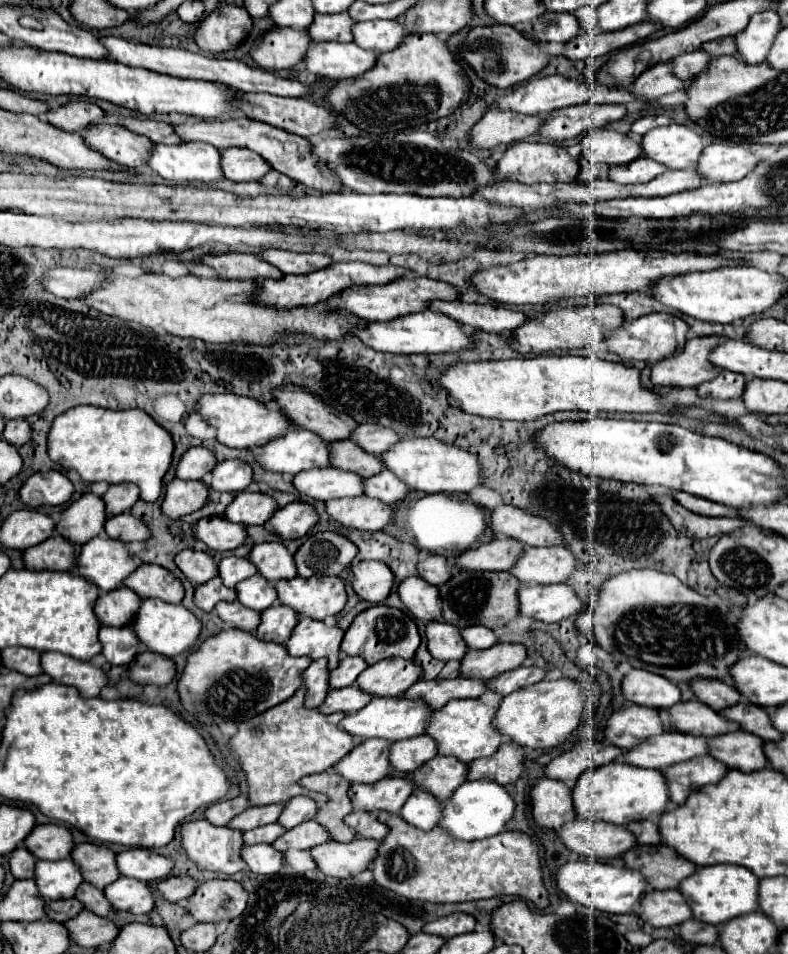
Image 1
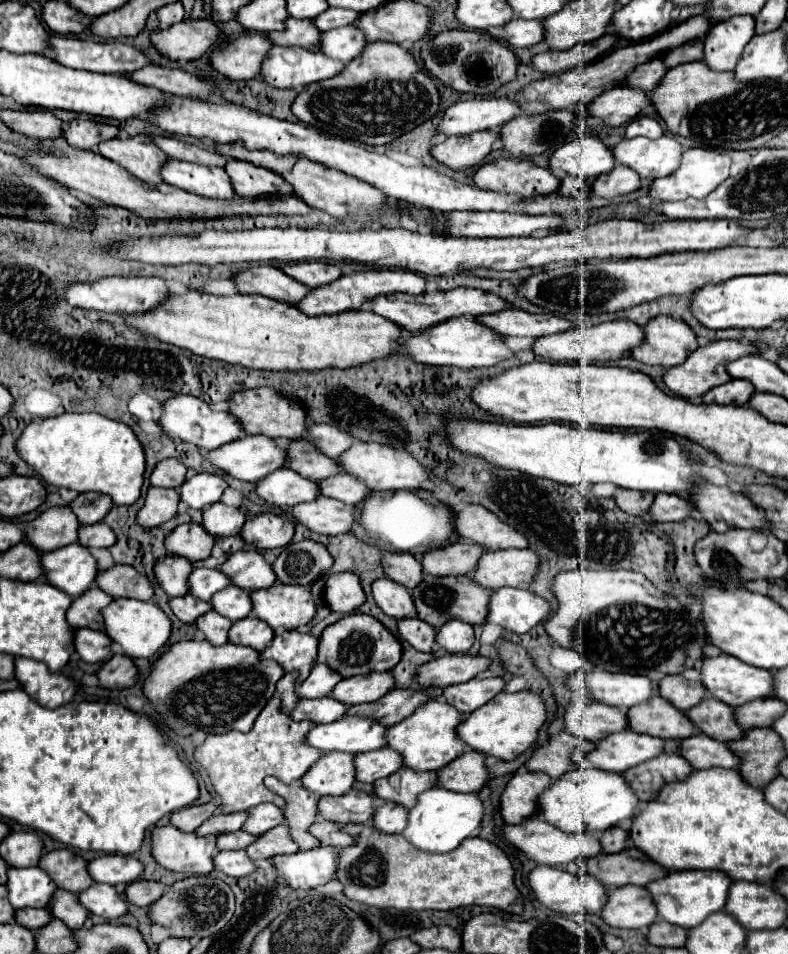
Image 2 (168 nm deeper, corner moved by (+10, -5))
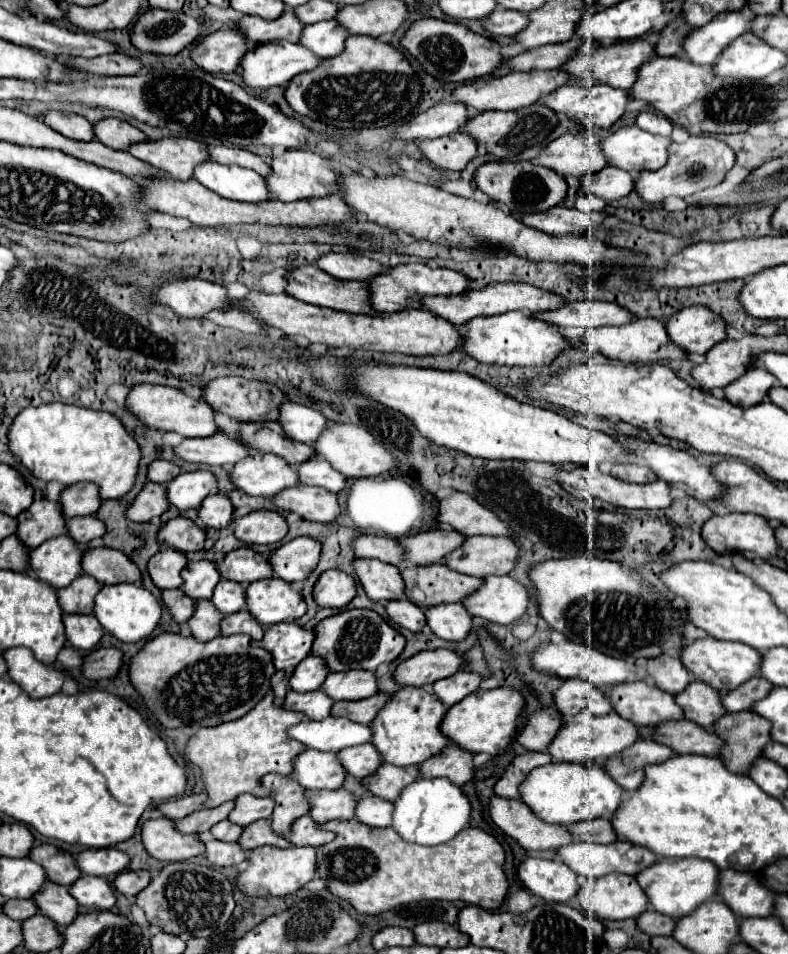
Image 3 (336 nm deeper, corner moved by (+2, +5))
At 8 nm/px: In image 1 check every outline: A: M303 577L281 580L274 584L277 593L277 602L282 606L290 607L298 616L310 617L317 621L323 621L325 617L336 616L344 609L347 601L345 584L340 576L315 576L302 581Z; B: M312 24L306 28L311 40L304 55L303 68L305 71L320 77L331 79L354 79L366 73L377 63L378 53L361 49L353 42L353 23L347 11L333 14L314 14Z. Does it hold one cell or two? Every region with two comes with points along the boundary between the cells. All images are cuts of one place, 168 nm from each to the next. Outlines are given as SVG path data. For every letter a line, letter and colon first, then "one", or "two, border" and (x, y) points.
A: one
B: two, border (311, 42), (327, 40), (352, 42)

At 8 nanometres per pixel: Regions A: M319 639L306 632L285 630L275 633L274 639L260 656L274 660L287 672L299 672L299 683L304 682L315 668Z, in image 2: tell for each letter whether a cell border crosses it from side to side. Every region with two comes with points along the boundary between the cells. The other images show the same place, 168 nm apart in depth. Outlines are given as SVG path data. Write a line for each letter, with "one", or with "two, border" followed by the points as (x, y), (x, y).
A: one

